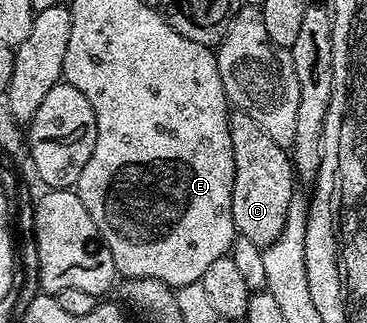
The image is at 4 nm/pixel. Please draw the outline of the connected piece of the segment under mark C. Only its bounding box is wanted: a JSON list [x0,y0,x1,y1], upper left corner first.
[230,111,297,248]

